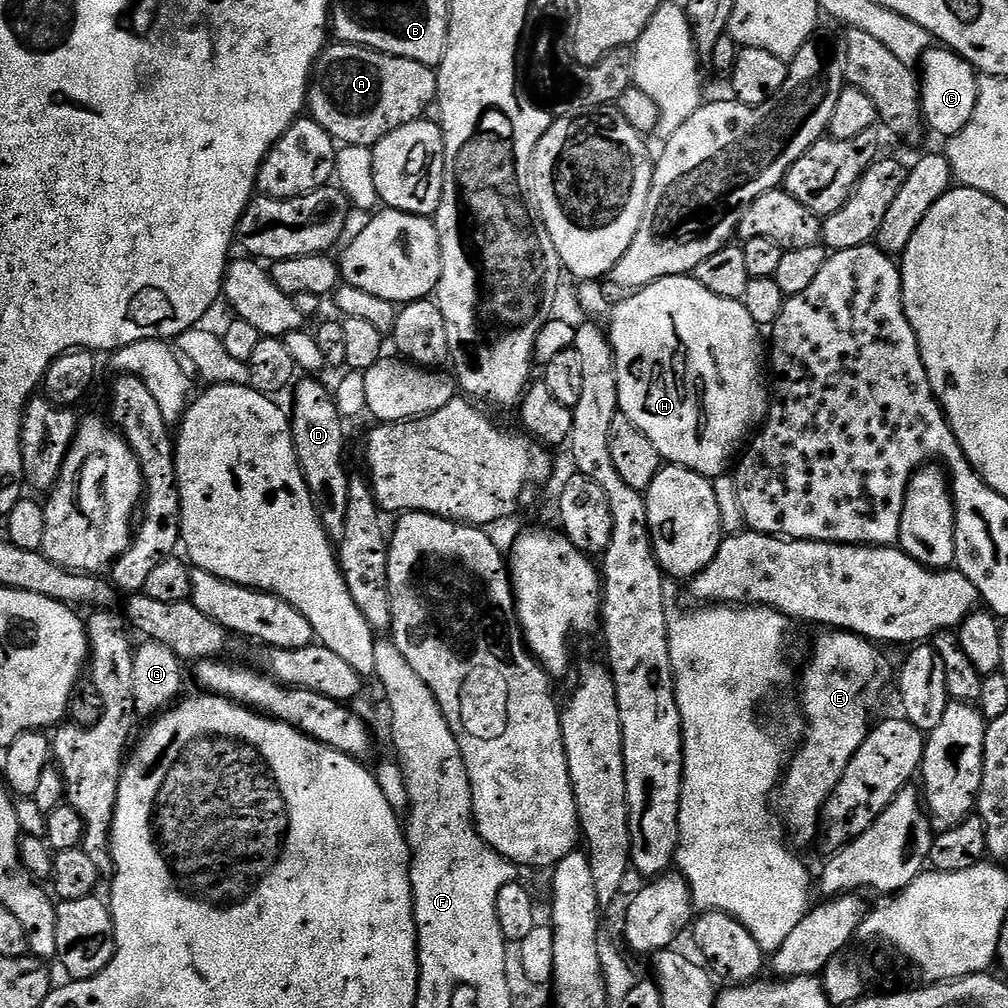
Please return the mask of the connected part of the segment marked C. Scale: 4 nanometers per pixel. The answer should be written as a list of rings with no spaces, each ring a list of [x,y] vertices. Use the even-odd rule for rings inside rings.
[[[936,46],[920,63],[921,113],[925,123],[942,138],[956,136],[970,122],[977,106],[978,76],[972,65],[951,49]]]

